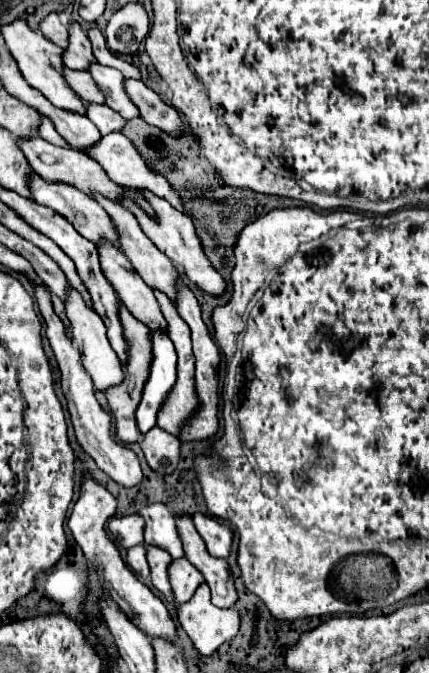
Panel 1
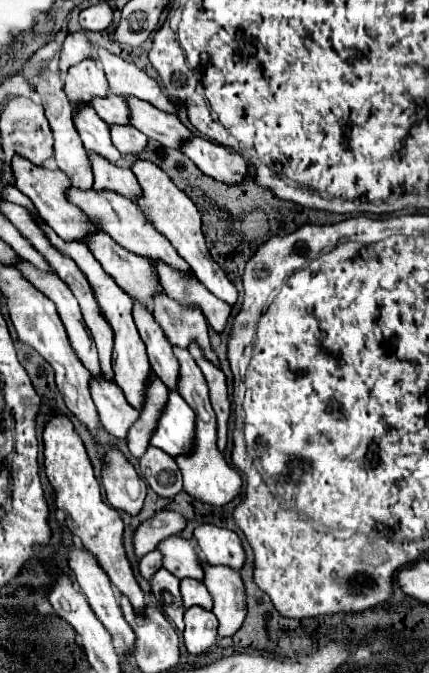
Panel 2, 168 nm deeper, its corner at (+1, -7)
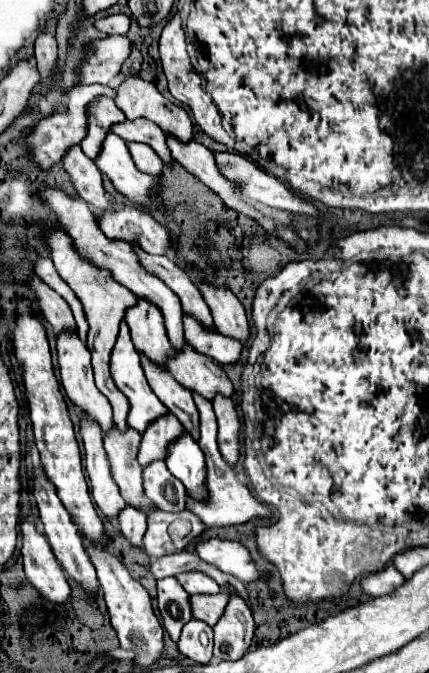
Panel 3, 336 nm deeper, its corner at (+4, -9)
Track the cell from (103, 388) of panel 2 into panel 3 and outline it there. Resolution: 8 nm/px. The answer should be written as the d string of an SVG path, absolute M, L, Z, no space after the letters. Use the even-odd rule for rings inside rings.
M114 427L110 435L104 437L104 449L110 461L112 477L118 483L126 505L148 515L158 507L148 497L144 497L142 465L136 461L138 447L140 447L140 435L132 427L128 427L126 433L120 433Z

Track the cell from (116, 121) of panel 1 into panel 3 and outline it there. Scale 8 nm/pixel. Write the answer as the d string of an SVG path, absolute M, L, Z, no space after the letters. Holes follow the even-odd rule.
M128 143L128 149L130 149L130 155L132 155L136 167L142 173L156 175L156 177L162 175L164 163L162 163L162 159L158 159L158 155L154 155L154 151L150 151L150 147L146 147L144 143Z

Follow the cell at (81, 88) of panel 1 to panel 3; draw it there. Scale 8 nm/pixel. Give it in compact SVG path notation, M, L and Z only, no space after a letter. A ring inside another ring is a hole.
M148 119L118 123L118 125L112 127L112 131L128 143L146 143L146 145L150 145L156 151L156 155L164 161L164 165L174 163L172 155L170 155L170 149L166 145L166 135L162 133L162 129L158 125L150 123Z

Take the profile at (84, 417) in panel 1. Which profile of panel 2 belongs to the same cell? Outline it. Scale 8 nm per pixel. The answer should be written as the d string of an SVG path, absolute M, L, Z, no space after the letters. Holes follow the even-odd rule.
M105 447L103 453L101 483L107 493L109 503L129 515L137 515L143 507L147 485L139 477L137 469L127 461L127 457L115 447Z

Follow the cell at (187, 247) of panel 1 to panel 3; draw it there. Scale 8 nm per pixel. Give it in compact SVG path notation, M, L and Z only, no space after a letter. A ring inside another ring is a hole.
M184 315L184 327L186 327L186 343L194 347L194 351L212 357L220 365L234 365L240 361L242 345L238 345L234 339L226 339L218 331L202 331L194 319L186 319Z

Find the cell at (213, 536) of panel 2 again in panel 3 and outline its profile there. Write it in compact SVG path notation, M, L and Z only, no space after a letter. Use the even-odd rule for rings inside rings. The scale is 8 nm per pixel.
M210 539L202 541L196 547L200 559L206 563L218 567L224 573L230 573L238 577L244 583L254 583L262 577L256 563L250 557L250 551L236 541L222 541L222 539Z

